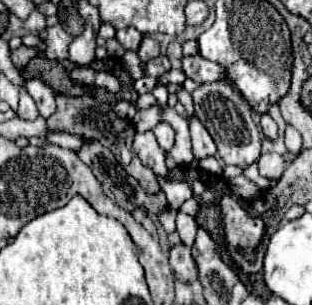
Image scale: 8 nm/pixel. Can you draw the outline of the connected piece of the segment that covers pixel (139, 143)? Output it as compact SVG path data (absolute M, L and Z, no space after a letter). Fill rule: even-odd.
M150 130L145 133L136 133L134 138L134 153L140 157L140 161L150 167L156 175L166 177L169 169L164 163L166 153L160 149L154 133Z

